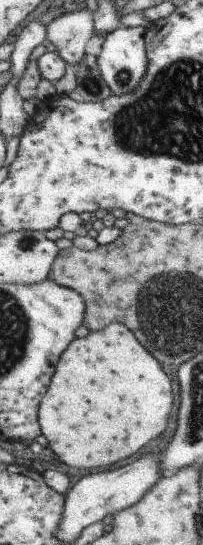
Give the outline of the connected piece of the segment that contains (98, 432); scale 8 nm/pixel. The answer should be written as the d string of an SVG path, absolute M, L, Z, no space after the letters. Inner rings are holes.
M114 323L108 325L101 331L94 331L87 334L82 338L75 338L75 341L69 345L67 351L62 355L63 361L58 363L59 369L55 371L55 377L52 377L50 388L47 390L45 396L43 396L42 403L40 404L39 417L40 424L42 425L42 435L48 440L48 445L51 443L50 448L55 451L55 454L63 463L77 469L99 469L99 467L109 467L109 465L115 465L119 461L125 461L129 459L131 455L135 455L137 451L141 451L147 443L151 443L153 439L157 439L169 425L169 417L171 417L171 411L173 411L173 405L175 405L175 397L173 397L173 383L169 379L169 375L165 373L165 369L161 367L158 358L154 356L143 345L139 338L122 323Z

